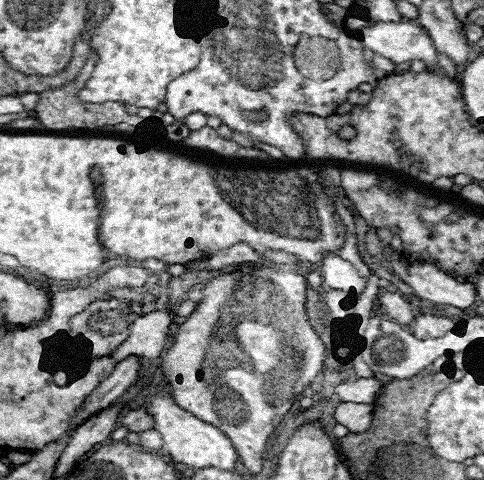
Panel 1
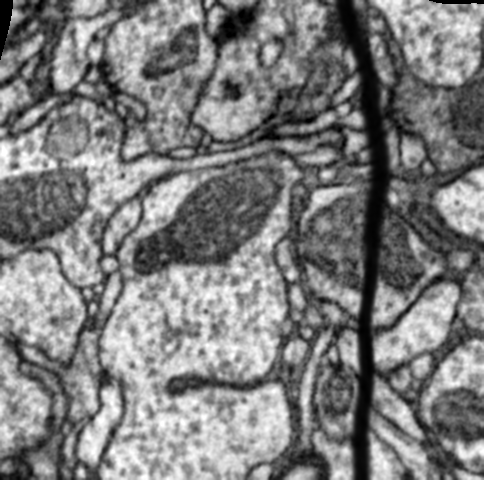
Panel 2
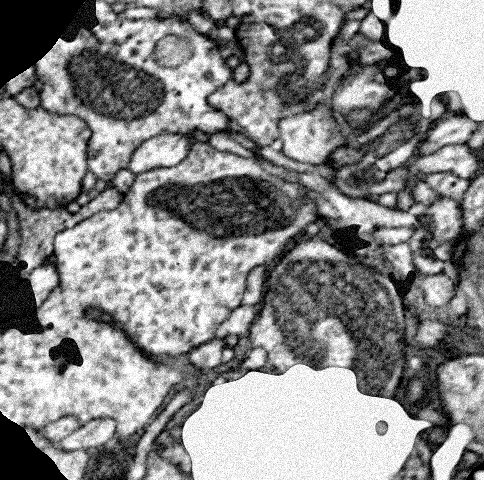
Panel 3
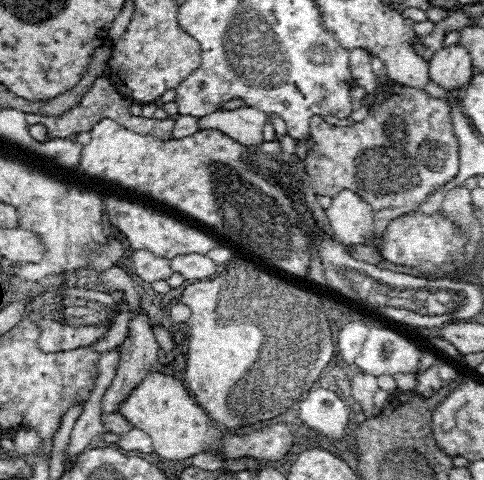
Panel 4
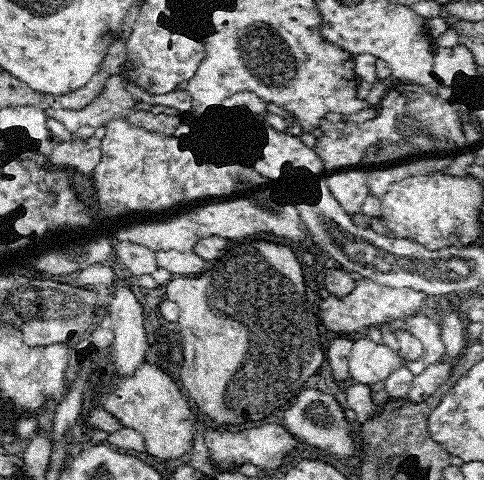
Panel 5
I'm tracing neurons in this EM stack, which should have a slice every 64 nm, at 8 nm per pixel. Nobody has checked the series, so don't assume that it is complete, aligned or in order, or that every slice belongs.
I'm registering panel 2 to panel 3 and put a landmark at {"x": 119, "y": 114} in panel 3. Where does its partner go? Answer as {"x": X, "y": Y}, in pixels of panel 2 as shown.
{"x": 63, "y": 219}

